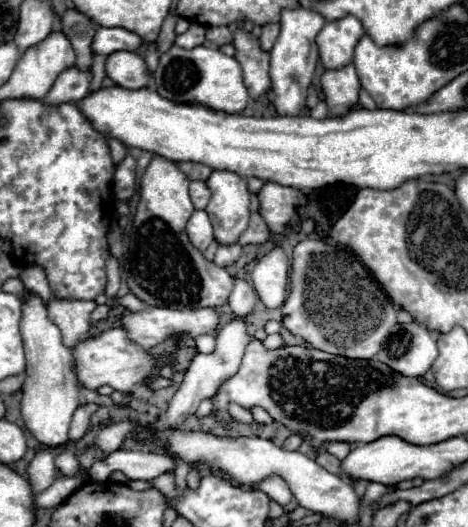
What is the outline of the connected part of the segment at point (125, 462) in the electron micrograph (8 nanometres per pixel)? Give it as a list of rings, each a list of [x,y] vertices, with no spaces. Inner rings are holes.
[[[145,449],[113,451],[109,457],[95,461],[89,469],[93,481],[107,481],[111,473],[121,471],[129,479],[157,479],[165,473],[175,473],[175,461],[167,453],[153,453]]]

